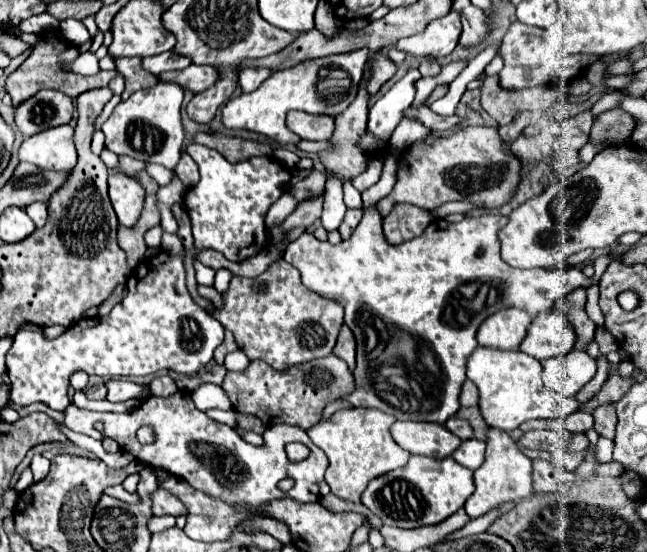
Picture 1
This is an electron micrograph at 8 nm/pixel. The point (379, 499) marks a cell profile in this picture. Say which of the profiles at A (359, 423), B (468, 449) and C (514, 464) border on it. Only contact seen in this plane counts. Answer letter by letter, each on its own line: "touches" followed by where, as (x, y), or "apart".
A: touches (382, 474)
B: touches (461, 464)
C: touches (472, 490)

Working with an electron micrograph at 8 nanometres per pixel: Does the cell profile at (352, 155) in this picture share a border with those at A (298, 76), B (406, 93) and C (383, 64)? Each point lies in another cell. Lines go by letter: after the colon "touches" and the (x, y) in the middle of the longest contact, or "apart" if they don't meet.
A: touches (356, 92)
B: touches (367, 118)
C: touches (368, 80)

